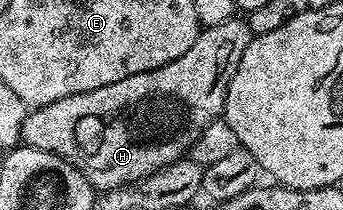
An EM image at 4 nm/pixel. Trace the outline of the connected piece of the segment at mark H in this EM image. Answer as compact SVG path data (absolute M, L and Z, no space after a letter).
M237 20L202 28L179 59L171 59L155 71L127 75L119 83L30 108L21 128L21 141L67 159L97 191L129 185L182 160L197 136L224 114L227 87L243 51L253 42L248 20Z

